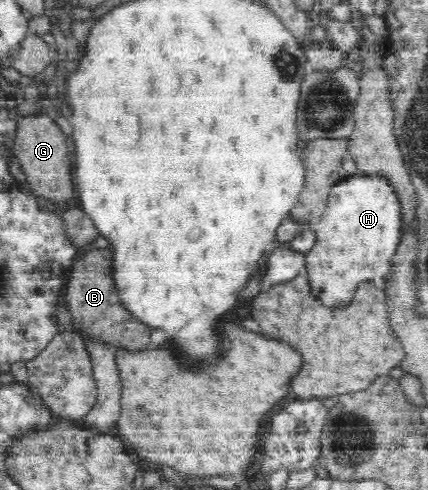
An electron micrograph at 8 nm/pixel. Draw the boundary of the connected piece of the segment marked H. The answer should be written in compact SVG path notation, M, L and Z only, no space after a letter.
M353 175L337 182L321 217L314 223L315 245L306 251L306 267L313 295L325 307L351 303L359 281L385 277L401 239L401 208L387 180Z

